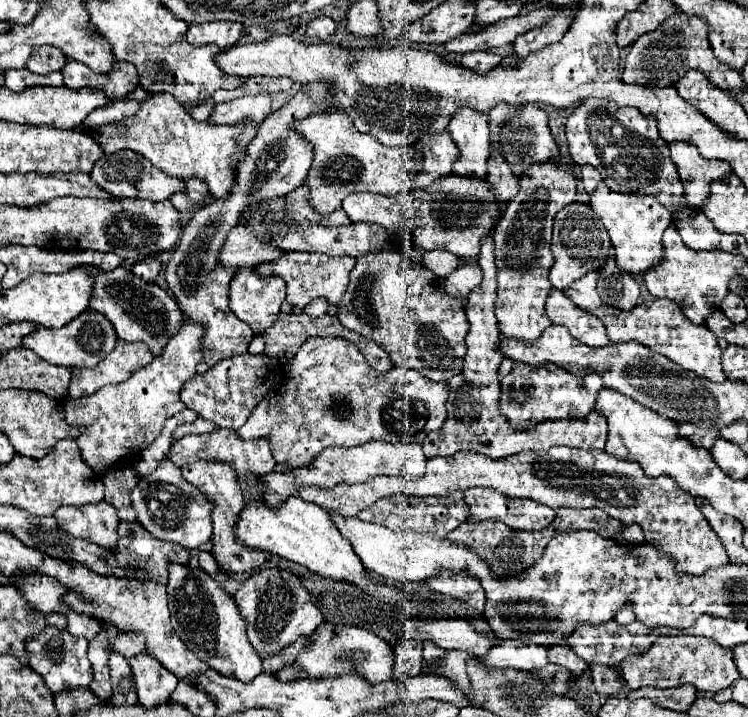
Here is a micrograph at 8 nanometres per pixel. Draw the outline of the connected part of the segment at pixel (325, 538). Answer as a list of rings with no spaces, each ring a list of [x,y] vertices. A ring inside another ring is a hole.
[[[289,496],[279,506],[271,506],[265,500],[253,498],[239,512],[235,532],[237,532],[235,534],[237,540],[249,548],[273,552],[277,556],[283,556],[283,558],[293,560],[297,564],[303,564],[309,570],[313,570],[321,576],[333,578],[333,580],[353,582],[353,584],[361,586],[363,590],[367,590],[369,594],[373,594],[385,602],[393,602],[393,604],[405,604],[407,602],[405,592],[365,578],[365,568],[361,566],[361,560],[355,556],[349,540],[343,538],[341,532],[333,526],[327,512],[313,502],[301,500],[299,496]]]

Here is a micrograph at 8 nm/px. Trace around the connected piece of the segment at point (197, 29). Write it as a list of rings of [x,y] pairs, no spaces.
[[[207,22],[191,24],[187,30],[189,44],[217,44],[219,48],[233,46],[241,36],[241,24],[237,22]]]

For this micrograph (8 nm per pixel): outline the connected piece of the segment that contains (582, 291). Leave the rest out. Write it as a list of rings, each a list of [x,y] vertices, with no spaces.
[[[589,272],[581,280],[573,282],[571,288],[565,290],[565,294],[579,308],[593,312],[595,316],[599,316],[605,322],[611,342],[635,340],[639,344],[649,346],[653,352],[667,356],[681,368],[689,368],[691,372],[697,372],[697,376],[701,376],[701,378],[713,380],[717,384],[723,384],[727,380],[727,376],[721,368],[721,352],[723,350],[719,348],[713,332],[707,326],[689,324],[689,320],[685,320],[685,314],[677,308],[677,304],[673,304],[673,300],[647,300],[647,302],[635,306],[633,310],[625,312],[625,310],[603,304],[597,294],[595,282],[597,282],[597,272]]]

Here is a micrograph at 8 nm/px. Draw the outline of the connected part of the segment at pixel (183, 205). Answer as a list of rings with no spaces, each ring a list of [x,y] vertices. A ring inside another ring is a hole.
[[[183,192],[173,194],[173,196],[171,196],[171,202],[173,202],[173,206],[175,206],[179,212],[183,212],[183,214],[191,212],[191,210],[193,210],[193,206],[195,206],[195,202],[191,202]]]

